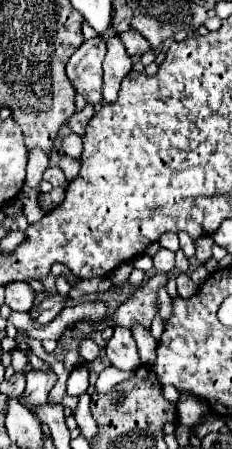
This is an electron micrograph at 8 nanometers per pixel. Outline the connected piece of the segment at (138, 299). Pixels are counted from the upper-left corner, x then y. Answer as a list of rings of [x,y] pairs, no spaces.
[[[156,274],[152,278],[148,278],[144,282],[144,286],[140,286],[136,290],[136,294],[132,298],[128,298],[116,312],[112,322],[108,322],[110,326],[124,326],[130,328],[134,322],[142,324],[142,326],[150,326],[154,316],[156,316],[156,298],[158,298],[158,290],[162,286],[166,286],[168,282],[168,274]]]

